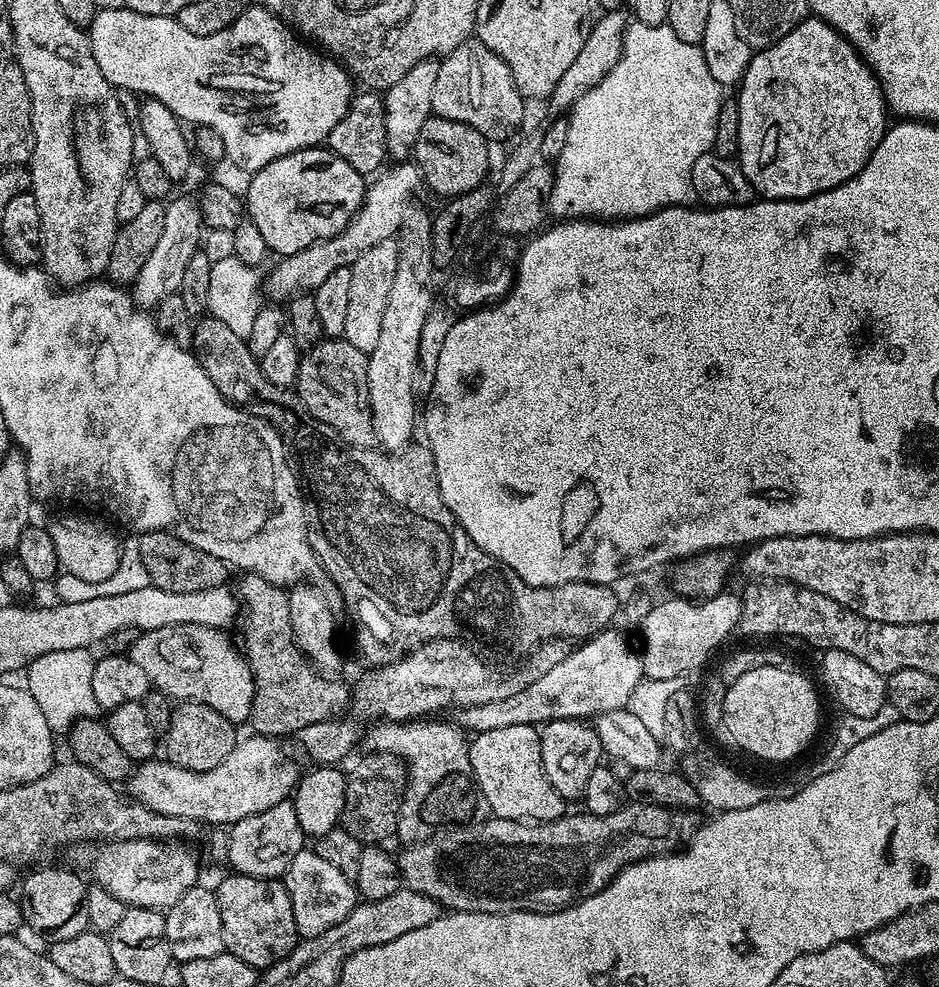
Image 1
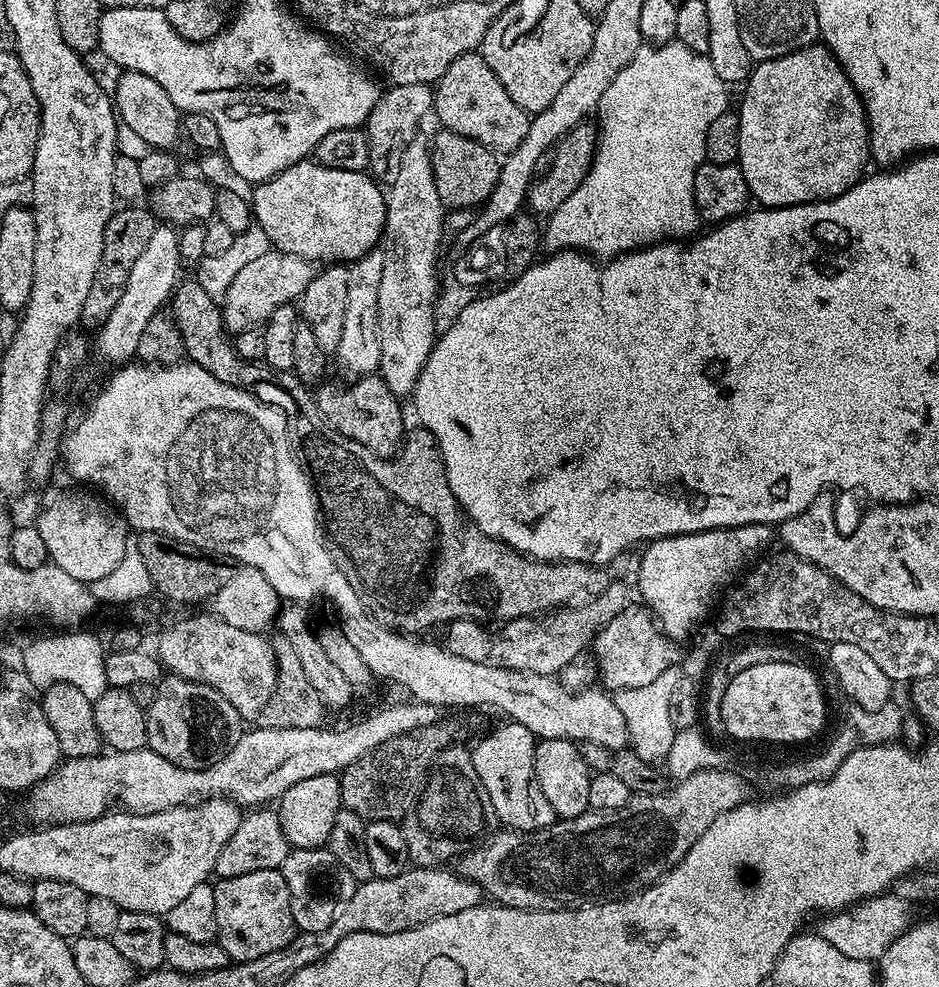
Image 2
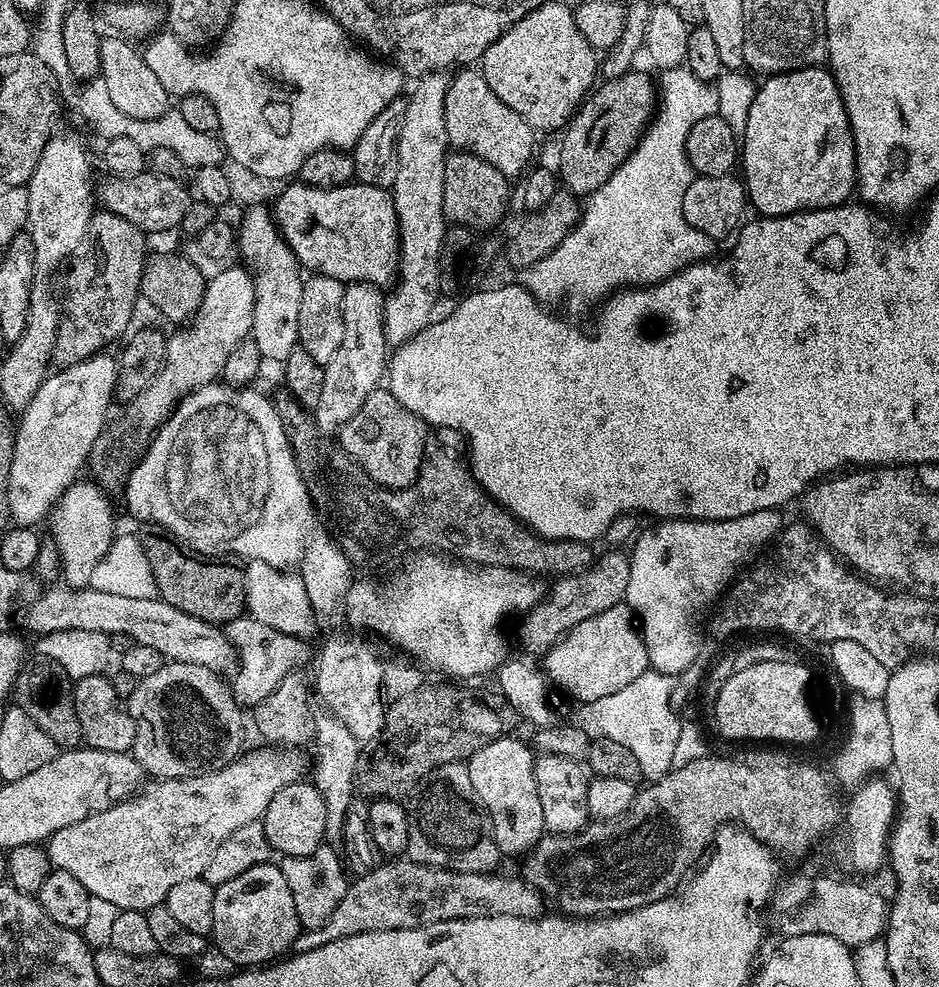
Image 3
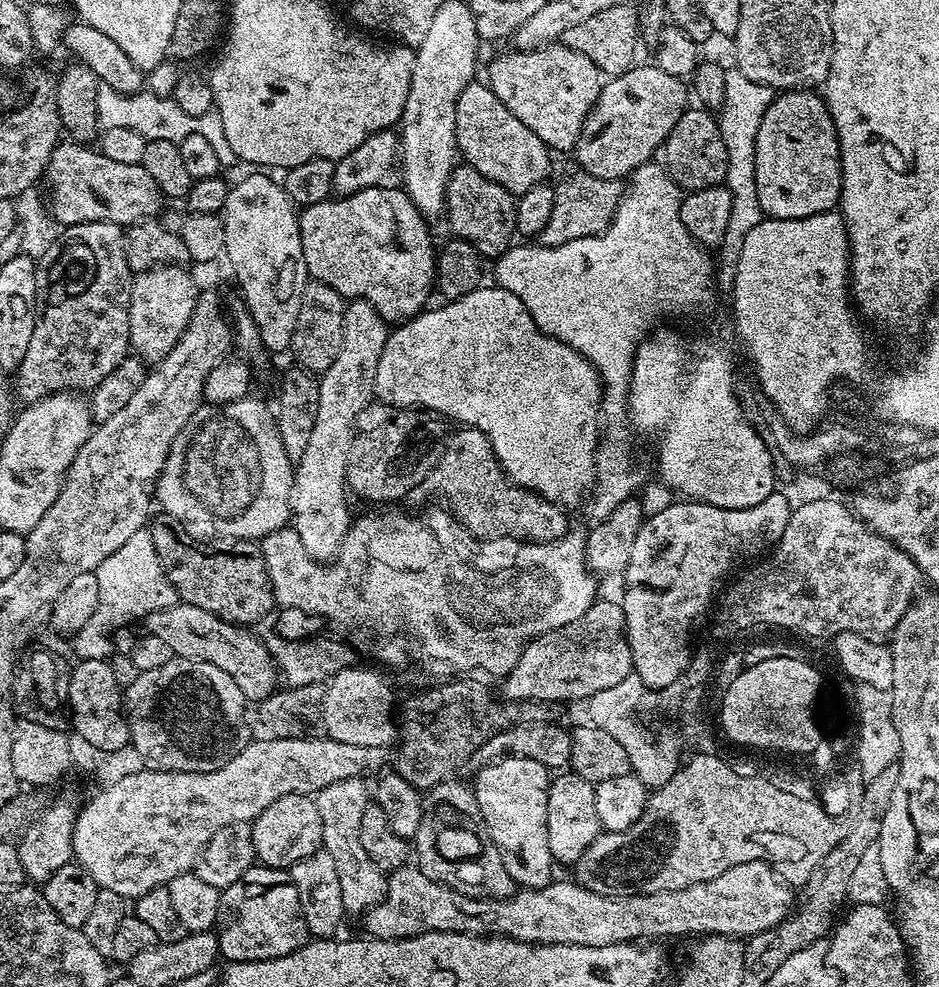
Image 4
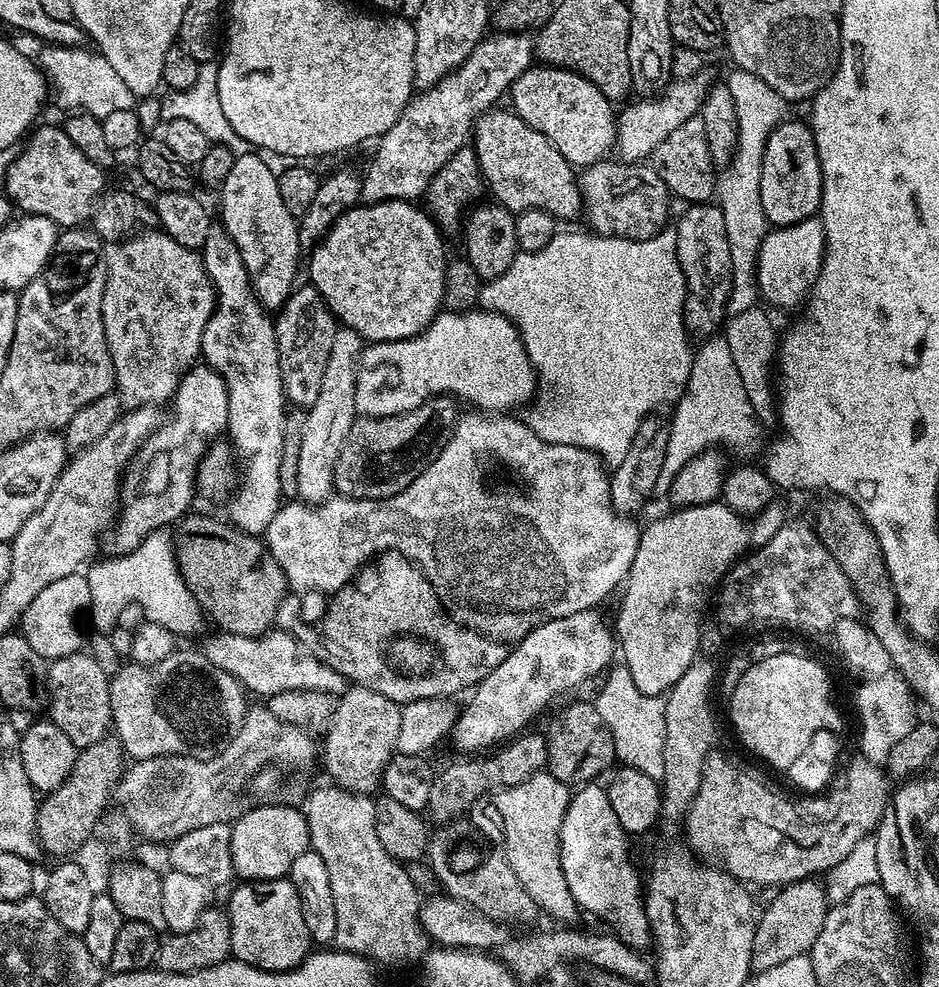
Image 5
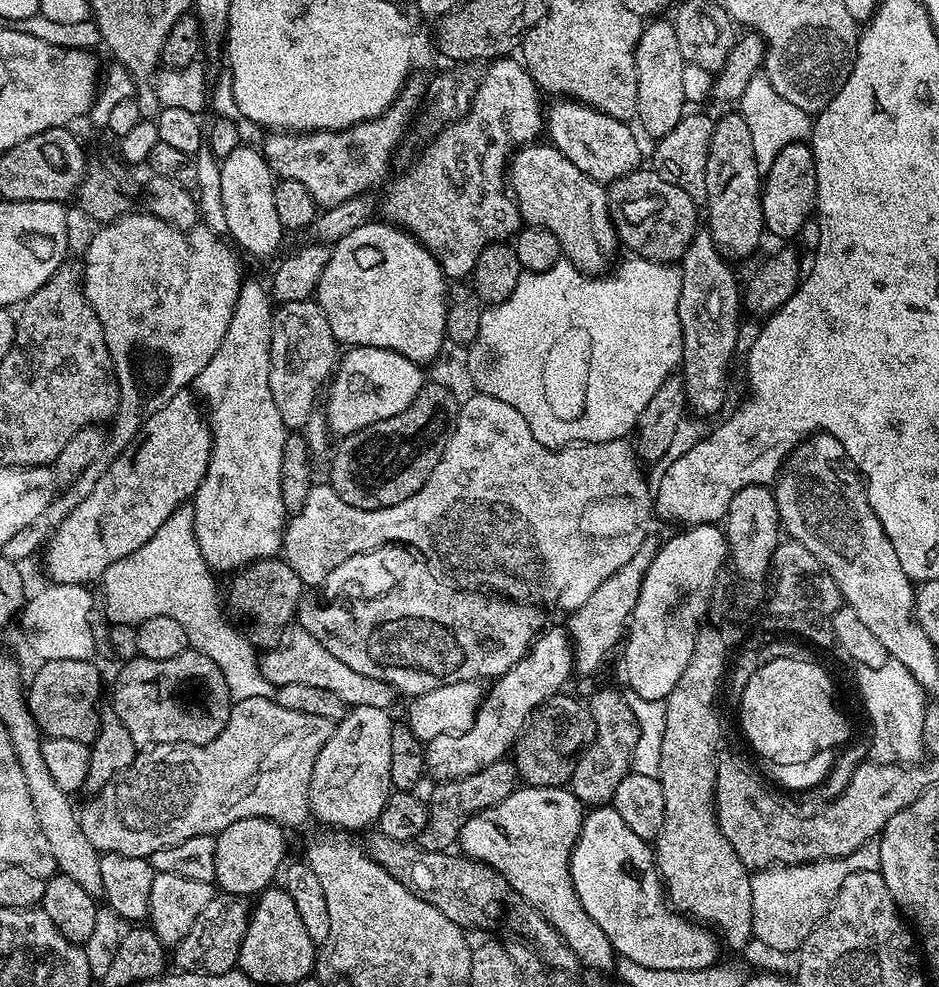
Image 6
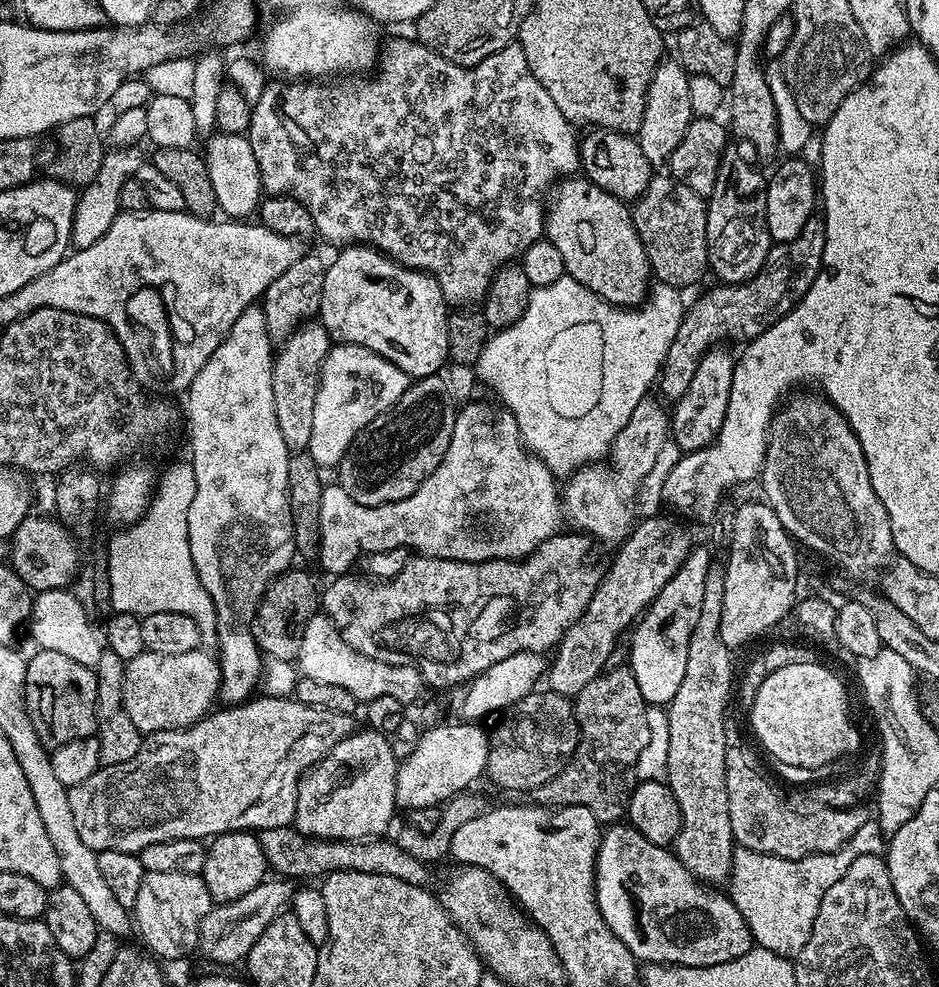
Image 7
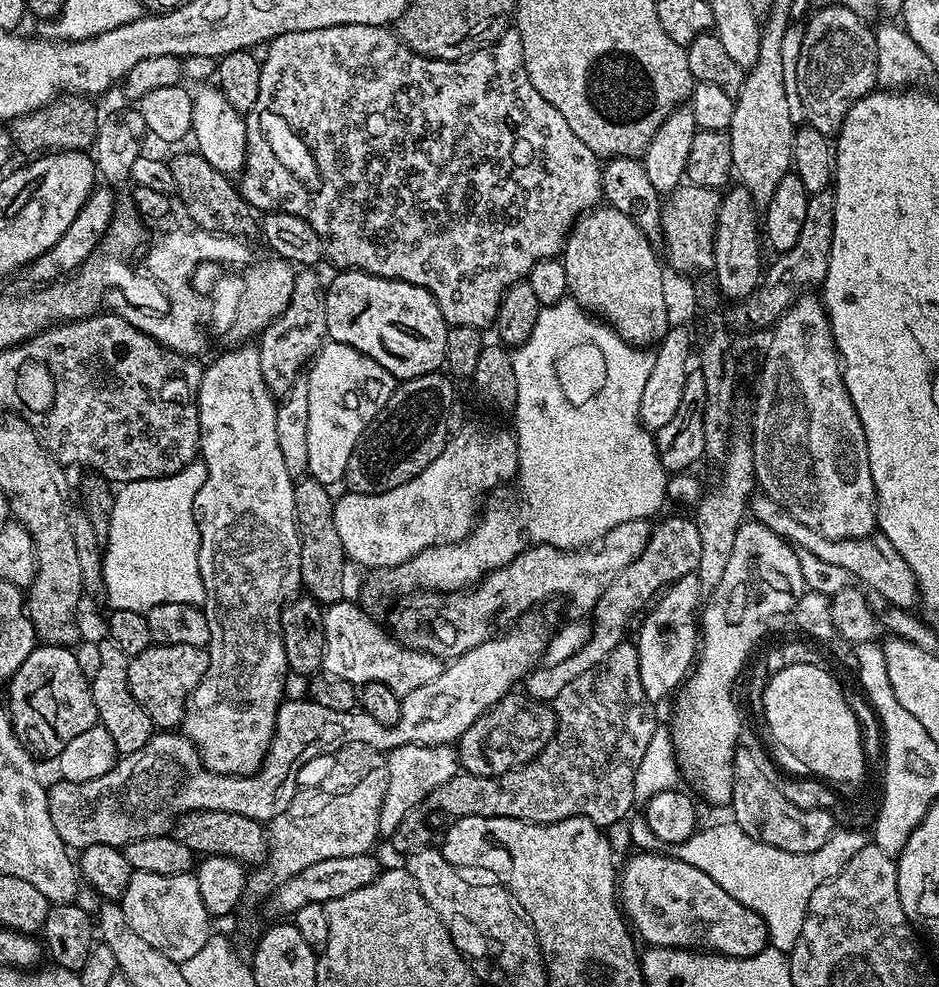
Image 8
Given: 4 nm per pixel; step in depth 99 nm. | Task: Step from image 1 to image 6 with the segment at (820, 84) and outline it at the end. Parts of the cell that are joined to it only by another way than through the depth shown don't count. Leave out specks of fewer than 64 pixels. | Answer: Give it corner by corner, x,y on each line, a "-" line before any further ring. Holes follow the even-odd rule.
807,143
782,147
762,180
764,227
776,236
792,236
813,215
816,206
816,167

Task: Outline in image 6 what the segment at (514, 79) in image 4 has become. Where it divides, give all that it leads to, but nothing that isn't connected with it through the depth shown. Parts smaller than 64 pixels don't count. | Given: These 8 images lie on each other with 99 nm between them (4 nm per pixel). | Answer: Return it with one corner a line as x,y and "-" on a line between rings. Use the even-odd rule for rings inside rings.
556,98
546,108
546,136
552,147
557,148
582,174
592,180
611,182
637,171
640,164
640,144
632,133
632,124
610,118
588,104
567,98

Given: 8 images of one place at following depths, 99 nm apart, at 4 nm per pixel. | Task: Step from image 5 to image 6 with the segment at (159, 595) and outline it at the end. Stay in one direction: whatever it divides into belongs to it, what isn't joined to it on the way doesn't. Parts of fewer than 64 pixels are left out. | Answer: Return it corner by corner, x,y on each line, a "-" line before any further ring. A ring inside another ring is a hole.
186,503
158,526
158,534
154,534
146,546
134,550
104,571
102,595
106,616
112,624
133,626
146,618
174,618
182,625
182,630
186,630
189,649
206,654
206,658
222,670
222,678
226,678
233,701
269,698
273,695
274,685
260,671
258,649
226,615
222,592
216,589
215,579
217,577
202,558
202,550
198,550
194,510
191,503

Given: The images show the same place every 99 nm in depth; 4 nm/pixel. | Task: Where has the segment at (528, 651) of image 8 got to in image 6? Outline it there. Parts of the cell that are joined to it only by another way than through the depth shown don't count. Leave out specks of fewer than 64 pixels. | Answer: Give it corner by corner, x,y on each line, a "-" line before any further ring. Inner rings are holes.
246,698
237,700
232,705
232,713
228,719
228,725
218,734
218,738
209,744
153,744
137,751
134,762
126,766
106,786
102,786
99,792
89,795
84,808
79,809
80,825
86,833
86,839
90,846
94,846
96,851
103,854
113,852
114,854
126,854
127,856
143,856
151,858
154,850
162,850
166,846
178,846
178,842
186,842
186,838
198,838
198,834
215,836
216,833
226,830
230,822
242,822
242,818
266,818
273,820
275,824
291,830
299,824
304,824
310,820
310,809
308,806
308,791
310,790
310,774
314,770
314,762
326,746
334,727
334,721
330,718
318,718
318,714
298,714
298,710
286,710
286,706
278,706
274,698

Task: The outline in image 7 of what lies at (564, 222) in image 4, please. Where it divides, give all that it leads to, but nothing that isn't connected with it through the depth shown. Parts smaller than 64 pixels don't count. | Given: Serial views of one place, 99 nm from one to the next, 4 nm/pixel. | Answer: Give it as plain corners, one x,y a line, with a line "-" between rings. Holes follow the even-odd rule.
653,175
646,190
631,205
634,230
642,238
652,275
661,284
668,284
677,290
685,290
696,284
709,271
708,247
706,246
705,197
700,196
690,186
672,179
671,175

